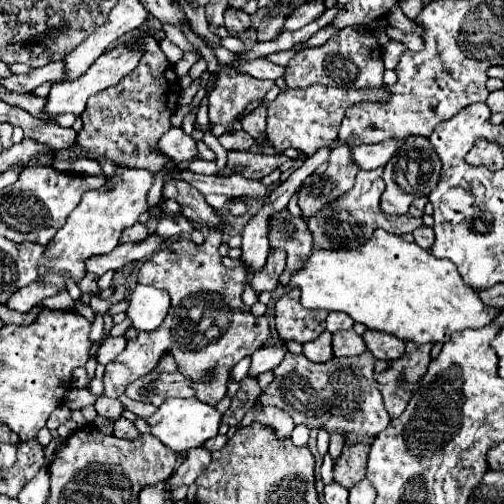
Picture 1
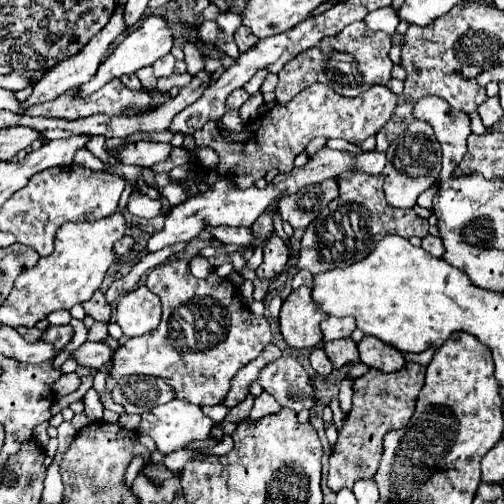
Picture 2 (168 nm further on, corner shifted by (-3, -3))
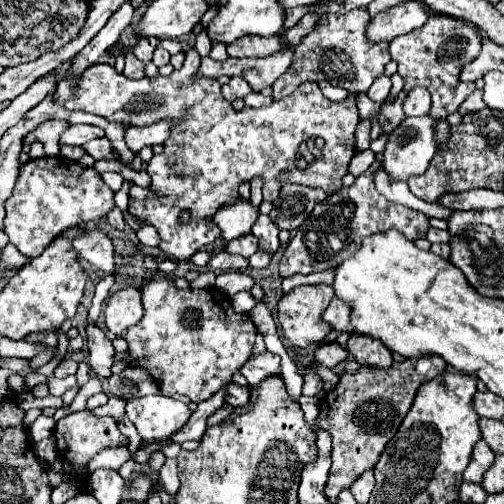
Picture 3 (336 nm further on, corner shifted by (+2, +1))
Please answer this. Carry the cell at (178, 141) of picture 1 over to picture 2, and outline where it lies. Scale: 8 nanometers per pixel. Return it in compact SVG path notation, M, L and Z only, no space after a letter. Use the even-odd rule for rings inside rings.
M136 142L128 144L124 150L120 150L120 162L128 164L142 164L142 166L154 166L158 162L168 160L172 152L172 144L156 144L156 142Z

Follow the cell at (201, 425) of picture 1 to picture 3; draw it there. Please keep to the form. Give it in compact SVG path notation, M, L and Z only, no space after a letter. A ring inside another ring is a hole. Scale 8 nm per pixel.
M157 394L129 400L125 414L143 440L161 440L177 432L189 420L191 410L185 402Z

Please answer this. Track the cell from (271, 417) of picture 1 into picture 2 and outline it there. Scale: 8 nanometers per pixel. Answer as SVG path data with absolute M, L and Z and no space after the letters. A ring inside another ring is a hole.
M262 392L256 400L254 400L254 408L250 412L250 420L256 422L262 416L270 416L270 414L278 414L282 410L282 406L266 392Z

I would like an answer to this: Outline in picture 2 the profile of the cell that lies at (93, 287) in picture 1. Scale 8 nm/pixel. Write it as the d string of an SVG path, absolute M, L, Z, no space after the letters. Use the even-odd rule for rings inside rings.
M98 288L98 290L94 292L94 296L92 296L90 300L86 300L82 306L84 306L86 314L90 314L94 320L100 320L100 322L110 320L110 312L112 312L112 308L110 308L110 304L106 302L104 292L102 292L100 288Z

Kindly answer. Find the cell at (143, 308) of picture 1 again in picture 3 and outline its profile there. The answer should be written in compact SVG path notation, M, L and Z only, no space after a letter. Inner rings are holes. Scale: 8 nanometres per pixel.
M125 288L113 294L105 304L105 326L113 334L125 334L127 328L141 320L141 292L137 288Z

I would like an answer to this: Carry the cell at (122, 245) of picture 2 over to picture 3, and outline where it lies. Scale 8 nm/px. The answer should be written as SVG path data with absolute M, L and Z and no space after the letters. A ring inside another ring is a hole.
M89 228L85 234L75 236L73 248L79 260L91 262L103 274L115 274L115 260L113 260L113 244L107 234L97 228Z

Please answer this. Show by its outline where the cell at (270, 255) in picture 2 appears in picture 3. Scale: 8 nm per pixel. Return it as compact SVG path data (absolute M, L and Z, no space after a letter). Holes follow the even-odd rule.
M259 214L257 222L253 224L253 236L259 238L263 252L269 252L269 254L277 252L277 248L279 248L279 228L269 216Z

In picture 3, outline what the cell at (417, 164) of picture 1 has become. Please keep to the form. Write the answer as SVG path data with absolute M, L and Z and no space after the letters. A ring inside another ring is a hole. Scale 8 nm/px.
M429 116L407 118L387 142L383 168L393 180L407 180L407 176L419 176L429 168L433 152L437 152L435 120Z

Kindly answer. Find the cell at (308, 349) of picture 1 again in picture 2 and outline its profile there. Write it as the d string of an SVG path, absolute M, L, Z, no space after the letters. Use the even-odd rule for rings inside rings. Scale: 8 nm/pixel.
M314 348L312 354L310 354L310 364L312 368L320 374L320 376L328 376L332 372L332 362L330 358L326 356L324 348Z

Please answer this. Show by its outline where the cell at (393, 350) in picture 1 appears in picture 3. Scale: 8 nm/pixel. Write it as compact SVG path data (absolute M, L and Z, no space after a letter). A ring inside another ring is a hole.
M353 332L349 336L349 346L347 350L353 354L353 358L361 366L375 366L375 368L389 368L393 364L393 354L385 344L379 340L373 340L371 336L363 336Z

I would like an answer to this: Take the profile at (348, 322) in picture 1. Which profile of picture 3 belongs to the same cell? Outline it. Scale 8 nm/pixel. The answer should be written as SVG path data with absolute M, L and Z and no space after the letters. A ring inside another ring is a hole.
M333 296L331 304L327 306L325 314L323 314L323 320L329 322L333 326L333 330L339 330L339 332L353 332L353 326L351 326L351 308L349 304L345 304L341 298Z

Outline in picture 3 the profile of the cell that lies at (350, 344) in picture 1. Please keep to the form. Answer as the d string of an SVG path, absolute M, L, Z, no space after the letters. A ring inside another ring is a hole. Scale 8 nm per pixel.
M337 342L319 346L315 350L315 360L327 368L335 368L339 362L343 362L347 358L347 350L343 350Z

